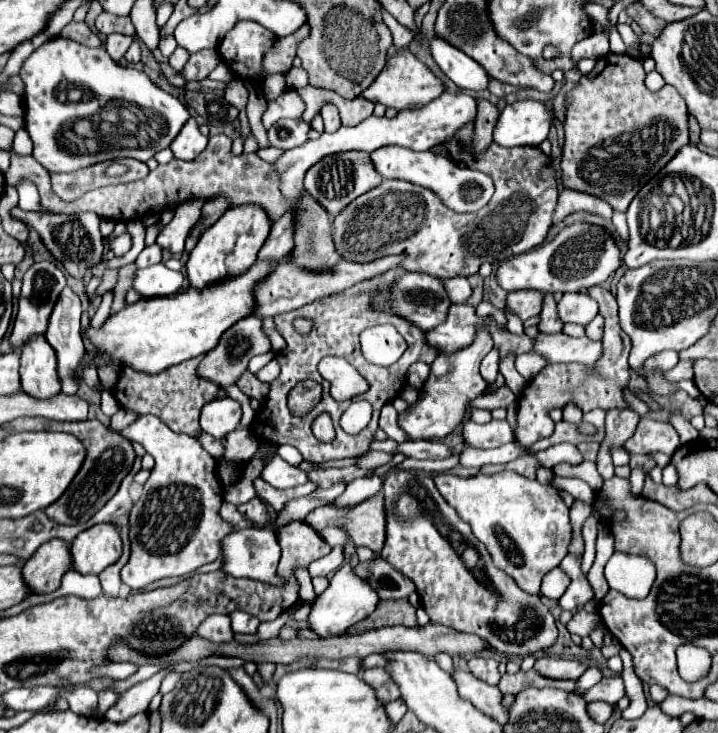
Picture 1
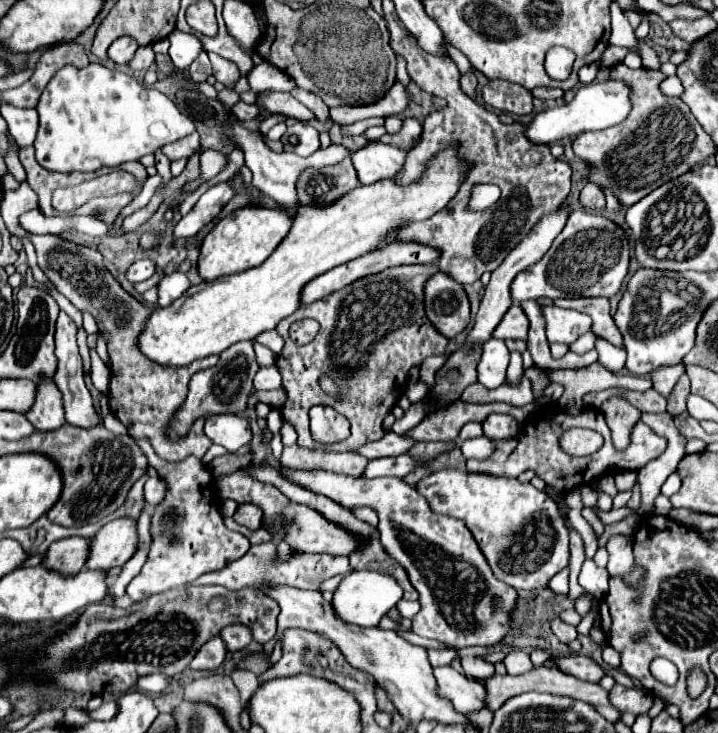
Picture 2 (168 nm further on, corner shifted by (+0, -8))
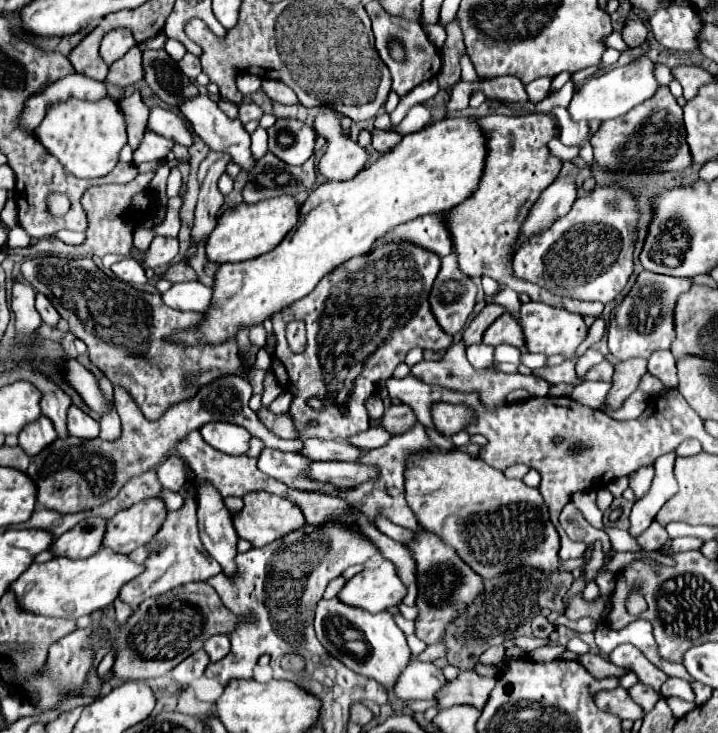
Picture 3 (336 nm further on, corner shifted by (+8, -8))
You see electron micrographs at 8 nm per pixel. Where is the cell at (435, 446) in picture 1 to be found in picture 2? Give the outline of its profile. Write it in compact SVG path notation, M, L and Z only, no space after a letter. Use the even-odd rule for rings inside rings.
M402 454L402 456L392 456L392 458L370 460L362 476L364 478L378 478L378 476L404 478L410 470L412 470L412 460L408 460L408 456Z

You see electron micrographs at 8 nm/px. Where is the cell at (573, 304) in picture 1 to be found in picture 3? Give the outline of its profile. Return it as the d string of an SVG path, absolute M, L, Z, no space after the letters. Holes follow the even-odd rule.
M528 302L528 304L522 304L520 314L522 314L520 324L524 328L526 346L528 346L530 352L542 352L546 356L564 354L566 358L572 358L576 348L588 336L588 328L586 328L582 316L572 314L572 312L564 310L564 308L554 308L554 306L548 306L544 302Z

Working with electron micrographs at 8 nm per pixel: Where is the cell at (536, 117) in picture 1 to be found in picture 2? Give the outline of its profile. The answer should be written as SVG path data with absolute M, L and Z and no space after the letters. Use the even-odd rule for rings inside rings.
M604 80L604 82L592 82L588 86L582 86L576 92L576 96L564 106L536 114L532 124L528 124L528 130L526 130L528 138L536 144L550 144L550 142L570 138L570 136L578 136L582 132L594 132L594 130L616 126L624 122L632 110L630 96L632 96L630 84L620 82L620 80Z

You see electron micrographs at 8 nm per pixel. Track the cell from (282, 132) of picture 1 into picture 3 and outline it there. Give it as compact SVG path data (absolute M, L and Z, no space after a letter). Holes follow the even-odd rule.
M278 118L276 124L272 128L268 128L268 150L272 150L282 162L292 164L292 166L300 166L304 164L312 152L314 152L314 138L312 138L312 128L306 126L302 120L298 118Z

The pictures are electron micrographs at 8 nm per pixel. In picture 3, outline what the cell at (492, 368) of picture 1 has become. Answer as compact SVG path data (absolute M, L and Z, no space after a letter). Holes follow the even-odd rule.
M474 344L474 346L466 348L466 356L468 356L468 362L476 370L492 368L492 364L494 364L494 348L486 346L486 344Z

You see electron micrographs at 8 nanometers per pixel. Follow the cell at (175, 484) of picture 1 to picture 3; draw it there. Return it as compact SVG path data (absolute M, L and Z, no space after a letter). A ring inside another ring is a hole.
M184 498L184 506L180 510L170 510L160 526L160 532L146 544L146 548L150 550L150 556L144 560L144 572L140 576L136 576L134 580L130 580L128 584L124 584L124 588L120 590L120 598L122 602L130 604L130 606L138 606L140 602L144 602L146 598L152 596L160 596L164 592L168 592L170 588L188 584L188 582L198 582L198 580L208 580L212 576L216 576L222 568L216 560L212 560L212 556L208 556L208 552L204 552L204 546L198 538L198 518L196 518L196 498Z

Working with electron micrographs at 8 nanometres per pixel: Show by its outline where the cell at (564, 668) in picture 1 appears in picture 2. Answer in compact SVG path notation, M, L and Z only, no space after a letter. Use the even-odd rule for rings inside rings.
M576 654L576 656L568 656L568 658L558 658L558 668L566 670L568 674L586 680L586 682L600 682L600 678L604 676L602 668L588 656L584 654Z

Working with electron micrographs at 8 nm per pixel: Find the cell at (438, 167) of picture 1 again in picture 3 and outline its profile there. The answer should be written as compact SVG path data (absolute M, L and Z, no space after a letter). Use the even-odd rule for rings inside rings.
M322 110L316 116L314 128L328 140L328 150L322 156L318 170L326 180L352 180L358 172L366 168L366 162L370 160L370 150L346 138L334 124L340 124L338 112Z

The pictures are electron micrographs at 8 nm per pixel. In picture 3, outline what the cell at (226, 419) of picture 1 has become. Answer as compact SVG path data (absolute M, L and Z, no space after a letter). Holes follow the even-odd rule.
M208 422L200 428L200 434L212 448L232 456L246 454L250 442L250 434L244 428L228 422Z

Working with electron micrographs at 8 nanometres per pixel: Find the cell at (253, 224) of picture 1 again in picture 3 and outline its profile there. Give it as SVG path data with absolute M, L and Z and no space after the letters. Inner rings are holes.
M278 196L272 200L264 200L258 204L238 204L226 210L212 234L206 240L206 256L210 262L226 264L226 262L244 262L252 260L264 252L276 248L282 238L294 228L298 222L298 202L292 196Z

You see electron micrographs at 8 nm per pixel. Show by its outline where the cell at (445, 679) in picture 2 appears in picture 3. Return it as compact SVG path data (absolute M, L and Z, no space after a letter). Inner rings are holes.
M414 660L398 678L394 692L404 700L436 700L436 692L440 692L446 682L448 680L442 674L442 668L432 662Z

